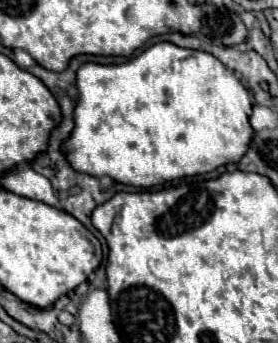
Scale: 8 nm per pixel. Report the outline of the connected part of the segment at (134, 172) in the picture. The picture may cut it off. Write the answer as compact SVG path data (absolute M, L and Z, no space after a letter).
M161 41L125 63L83 63L77 69L75 87L79 91L73 111L75 127L67 141L63 141L63 153L67 153L67 161L79 173L111 177L117 183L133 187L153 187L181 177L209 173L225 163L237 163L251 143L253 129L249 125L249 113L253 95L235 79L231 69L205 51L181 49Z

